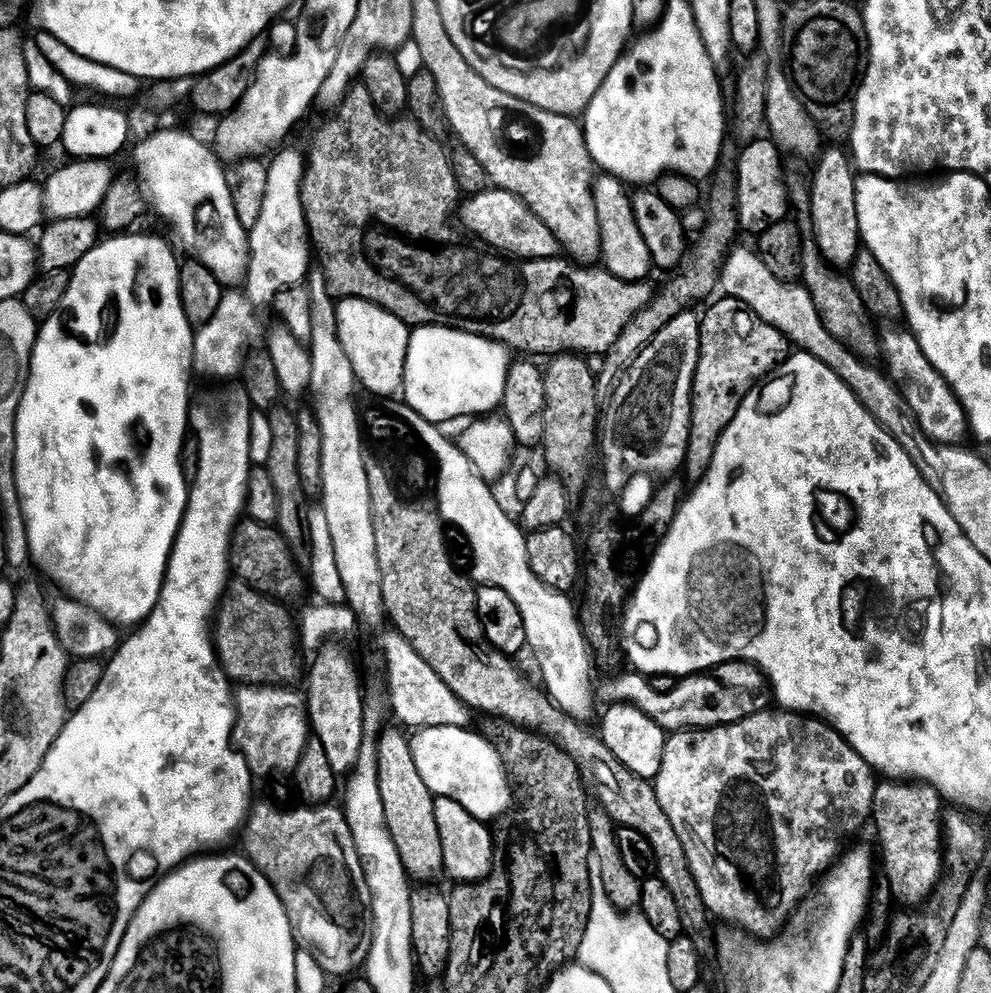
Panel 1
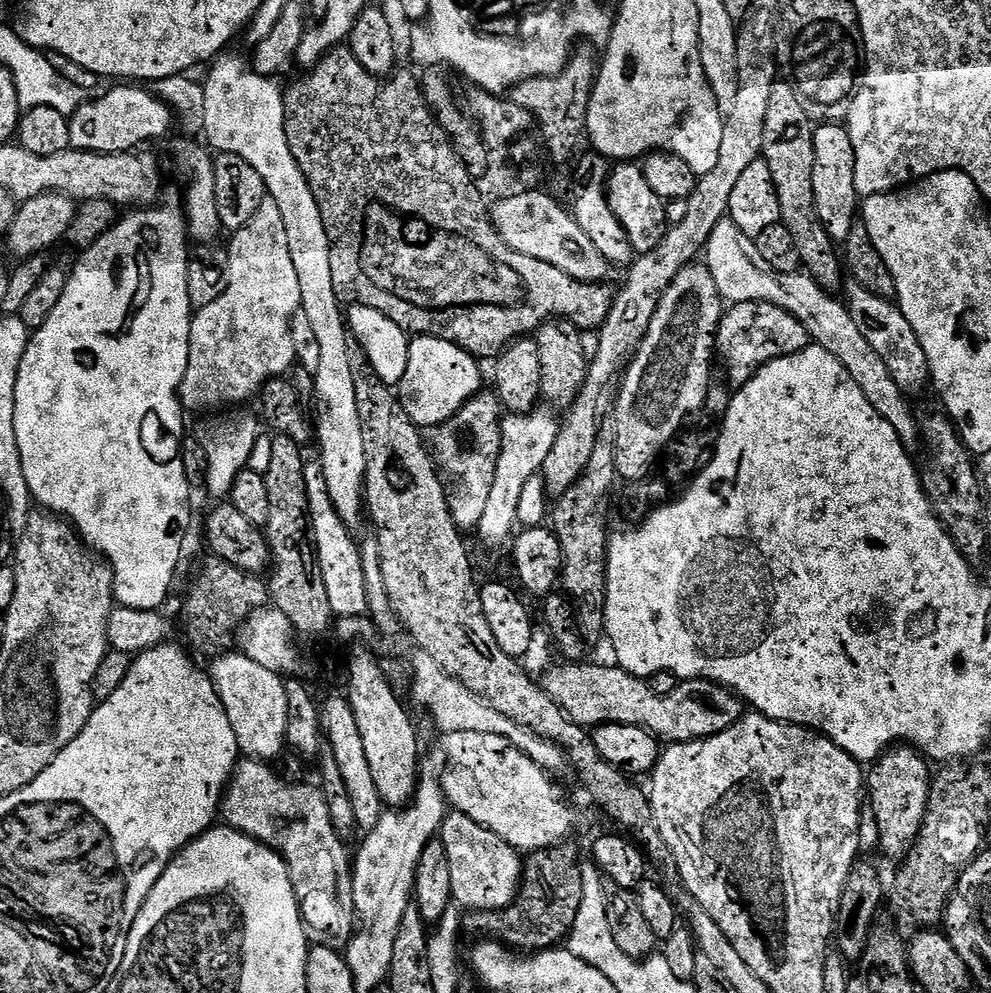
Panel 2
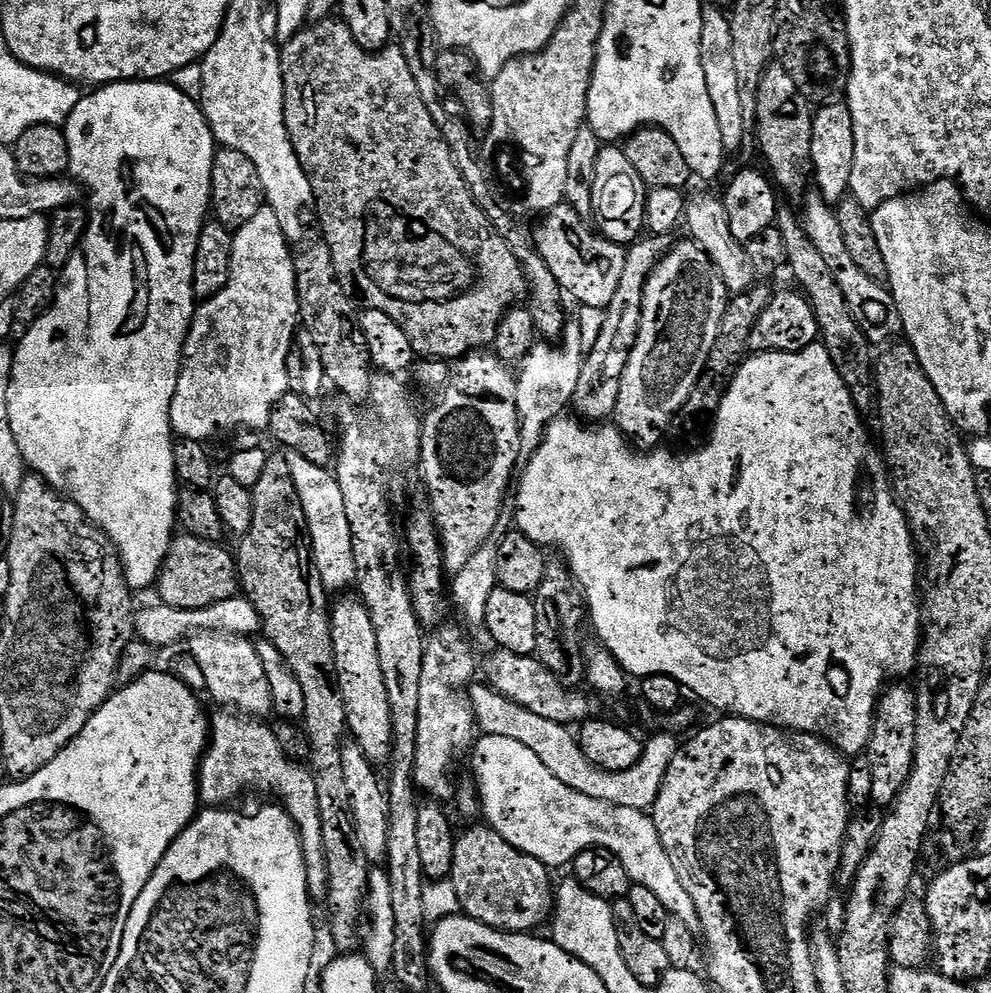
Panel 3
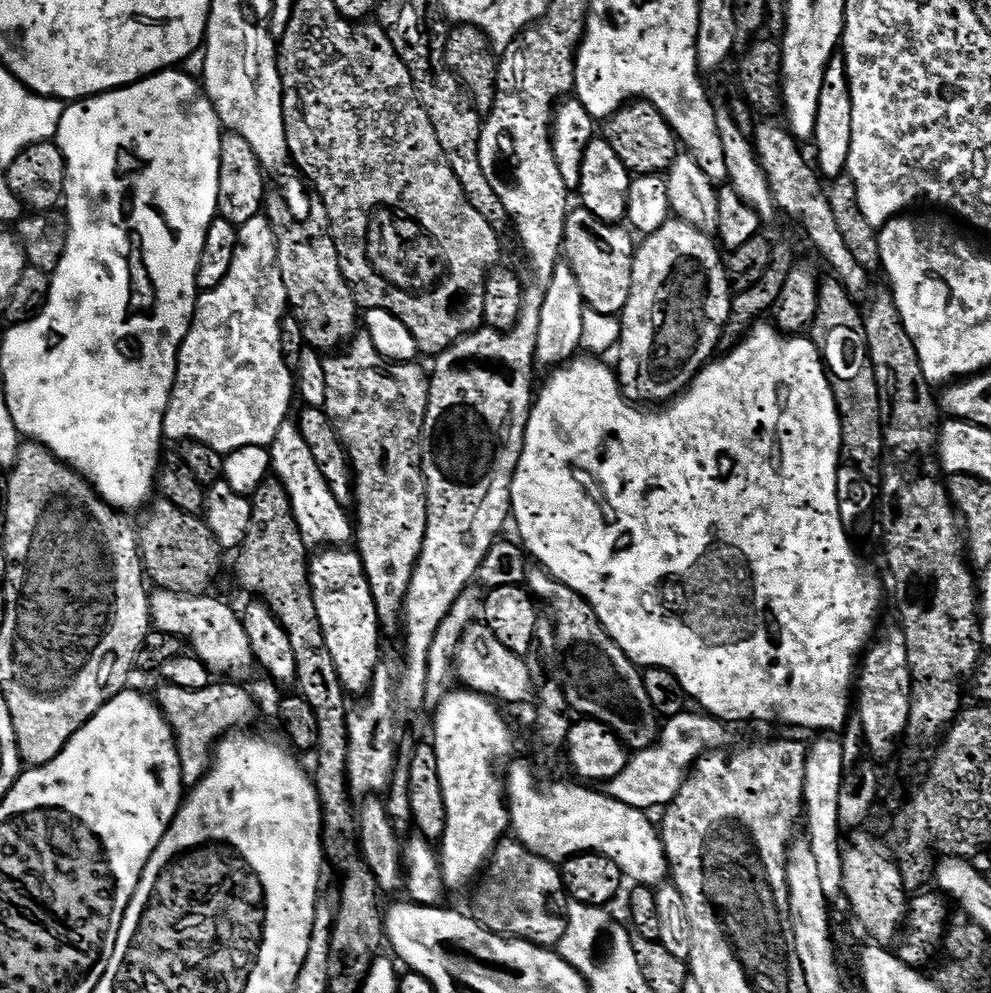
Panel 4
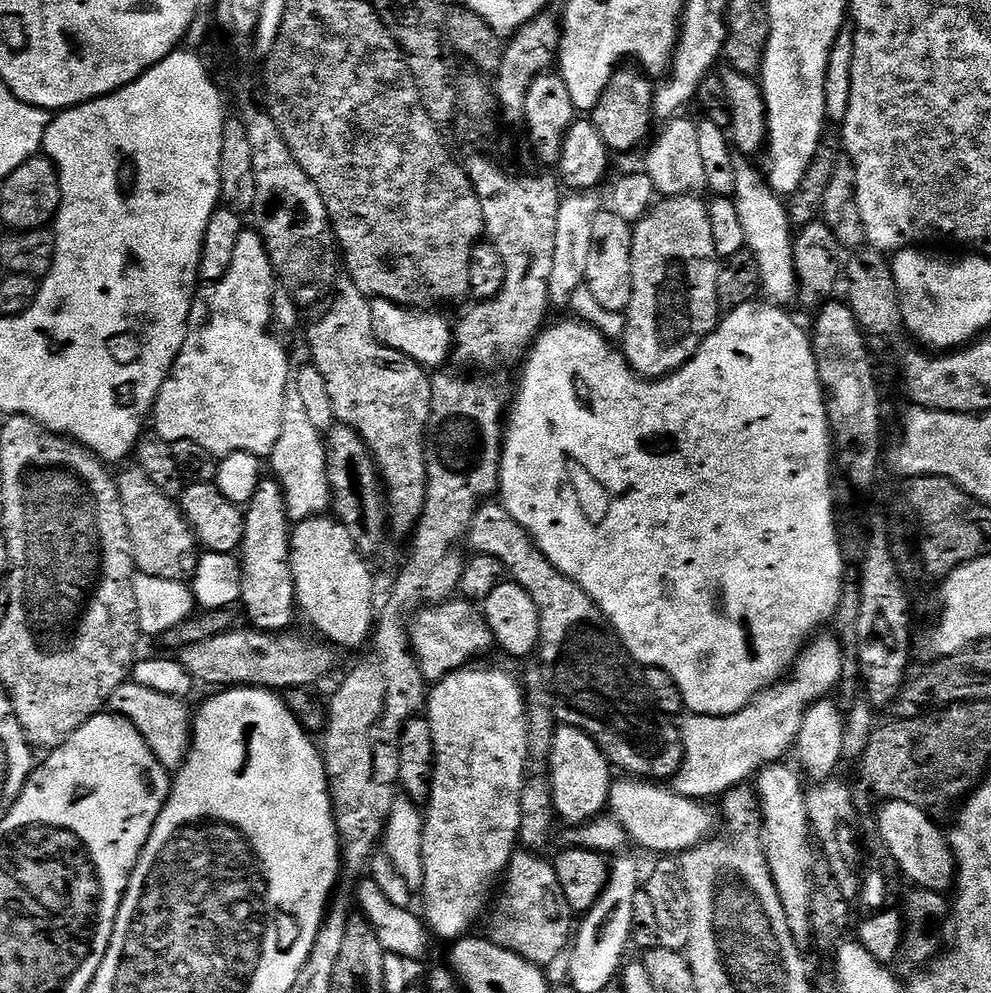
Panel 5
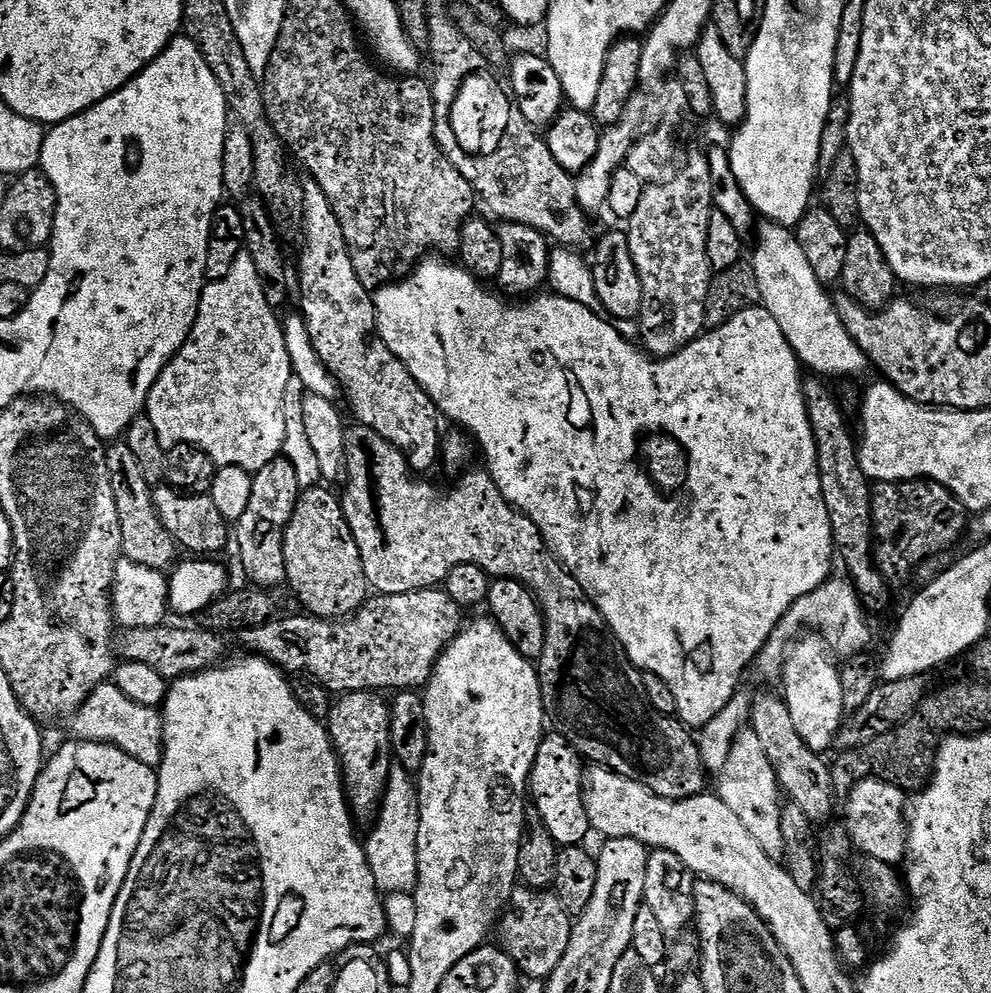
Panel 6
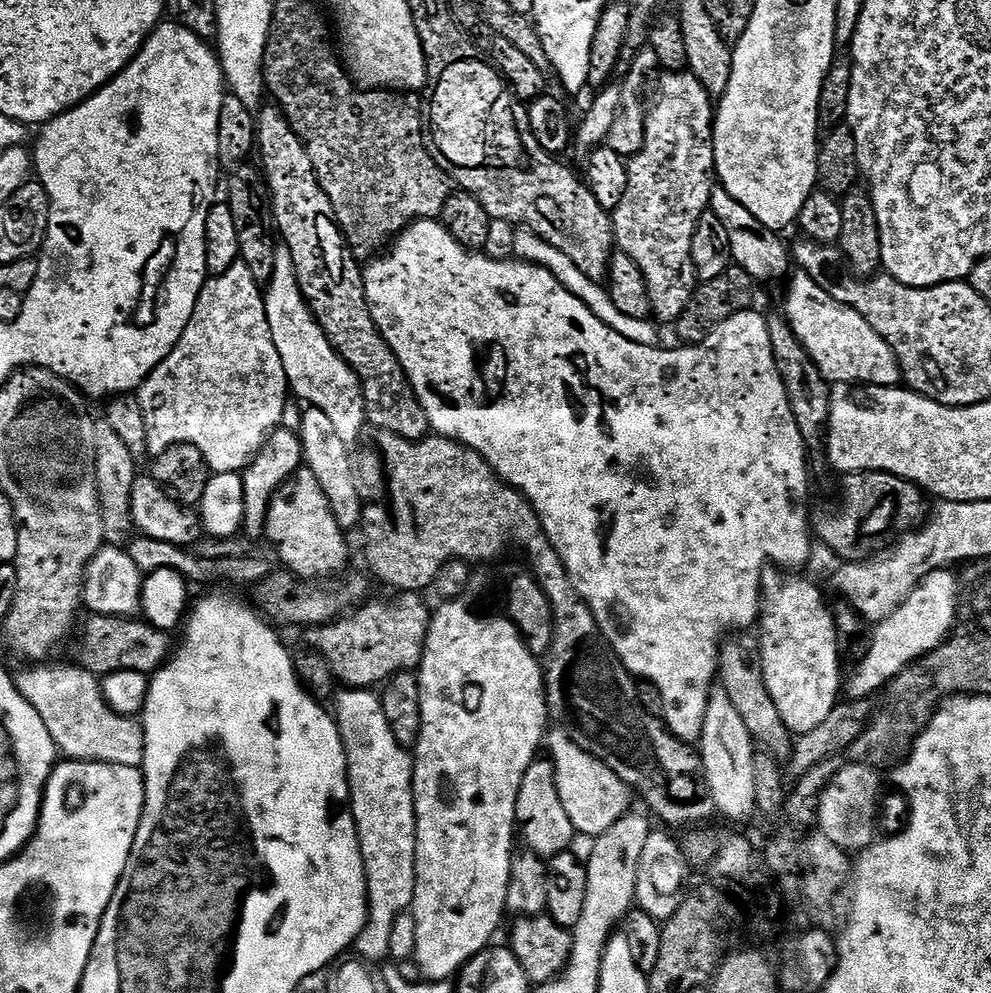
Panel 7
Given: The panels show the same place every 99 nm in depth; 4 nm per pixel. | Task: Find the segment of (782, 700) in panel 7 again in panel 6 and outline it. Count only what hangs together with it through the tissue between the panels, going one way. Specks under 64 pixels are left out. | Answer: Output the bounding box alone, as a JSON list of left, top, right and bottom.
[782,633,846,754]

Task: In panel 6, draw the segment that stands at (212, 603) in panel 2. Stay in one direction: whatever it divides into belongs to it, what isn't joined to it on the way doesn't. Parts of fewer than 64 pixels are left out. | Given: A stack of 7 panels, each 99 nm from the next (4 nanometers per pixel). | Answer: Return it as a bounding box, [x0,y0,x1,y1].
[106,442,177,570]

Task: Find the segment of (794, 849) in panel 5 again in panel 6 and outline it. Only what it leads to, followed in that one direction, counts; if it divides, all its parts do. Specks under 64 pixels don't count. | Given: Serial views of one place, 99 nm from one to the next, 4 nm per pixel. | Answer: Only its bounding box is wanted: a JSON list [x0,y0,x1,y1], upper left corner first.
[718,730,784,858]

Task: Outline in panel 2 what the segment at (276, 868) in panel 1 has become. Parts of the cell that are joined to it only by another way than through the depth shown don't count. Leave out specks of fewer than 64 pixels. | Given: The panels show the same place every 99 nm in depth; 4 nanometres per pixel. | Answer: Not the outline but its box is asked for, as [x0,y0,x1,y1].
[222,758,358,942]

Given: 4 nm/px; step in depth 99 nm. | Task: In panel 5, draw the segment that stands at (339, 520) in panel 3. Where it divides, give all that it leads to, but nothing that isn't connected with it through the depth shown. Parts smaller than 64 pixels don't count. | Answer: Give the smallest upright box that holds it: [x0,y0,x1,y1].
[268,373,332,523]

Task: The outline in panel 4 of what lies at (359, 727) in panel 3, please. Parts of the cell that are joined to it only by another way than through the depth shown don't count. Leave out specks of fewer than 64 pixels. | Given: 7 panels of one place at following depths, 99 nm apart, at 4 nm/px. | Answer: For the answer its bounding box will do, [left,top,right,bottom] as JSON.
[309,548,382,696]

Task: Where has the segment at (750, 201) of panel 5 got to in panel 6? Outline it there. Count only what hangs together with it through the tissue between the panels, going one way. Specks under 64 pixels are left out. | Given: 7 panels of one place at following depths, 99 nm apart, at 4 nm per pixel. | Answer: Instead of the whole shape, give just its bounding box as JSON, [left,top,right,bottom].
[750,222,870,377]

